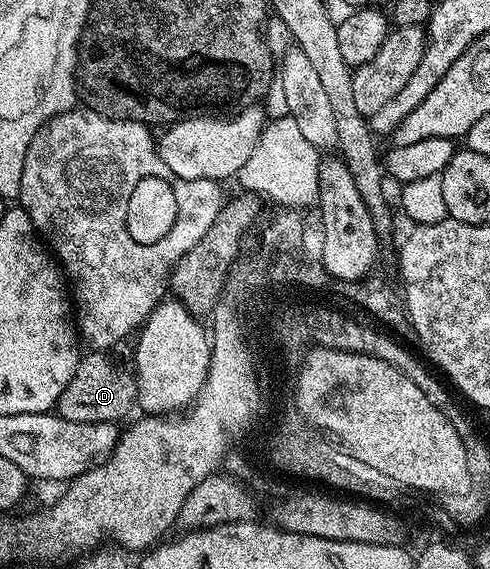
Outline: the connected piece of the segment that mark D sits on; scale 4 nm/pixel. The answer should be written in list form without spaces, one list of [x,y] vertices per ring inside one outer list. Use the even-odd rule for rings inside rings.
[[[87,352],[80,357],[73,380],[61,392],[57,414],[67,421],[122,423],[122,418],[136,405],[135,379],[130,369],[122,370],[111,363],[107,352]]]

